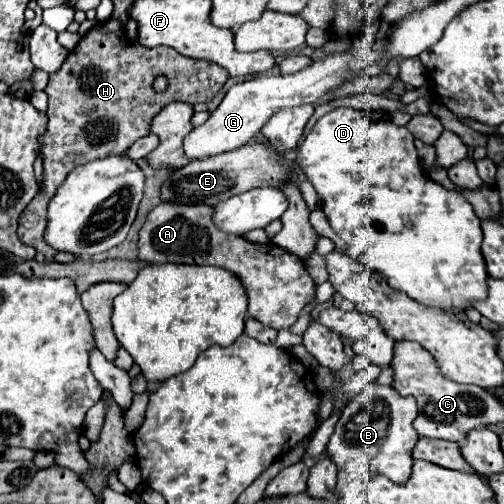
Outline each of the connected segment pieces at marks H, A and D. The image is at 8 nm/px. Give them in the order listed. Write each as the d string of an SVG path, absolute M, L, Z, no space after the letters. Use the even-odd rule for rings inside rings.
M110 18L96 24L96 28L82 36L78 46L68 54L62 68L50 74L44 90L48 94L48 130L40 138L44 144L44 192L40 192L20 216L20 240L38 248L38 252L52 262L56 252L44 240L44 230L48 226L46 208L66 174L88 160L128 150L138 138L150 134L154 116L166 104L174 100L188 104L210 102L226 80L228 72L214 62L186 58L172 52L172 48L144 48L140 44L130 44L118 20ZM158 74L164 74L170 82L168 90L162 94L152 90L152 78Z
M158 204L138 232L138 260L148 264L184 262L226 268L238 274L244 282L248 292L248 316L274 330L290 328L316 296L316 284L306 272L304 262L272 242L254 244L242 236L228 236L226 232L220 232L212 224L210 214L210 206Z
M336 108L336 110L328 112L328 114L324 114L322 118L318 118L314 128L310 130L306 140L302 142L302 146L300 146L298 154L296 154L296 162L300 164L304 176L308 178L308 182L314 186L316 194L320 196L320 208L326 214L332 230L344 240L346 254L352 260L360 262L364 268L368 268L372 272L380 272L388 280L388 284L392 288L406 292L412 300L416 300L420 304L428 304L428 306L444 308L444 310L466 310L466 308L472 308L474 302L480 302L480 300L484 300L488 296L488 272L486 272L486 262L484 262L484 256L482 256L482 250L480 250L480 244L482 244L480 218L476 216L470 202L466 202L462 198L460 192L448 190L448 188L440 186L438 182L434 182L432 178L428 178L428 174L422 170L422 166L418 162L414 136L404 126L396 126L390 120L388 114L366 112L366 110L356 110L356 108Z

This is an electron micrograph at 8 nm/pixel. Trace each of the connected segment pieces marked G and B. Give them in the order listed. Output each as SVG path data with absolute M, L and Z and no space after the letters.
M362 34L350 52L346 54L330 54L324 60L312 62L308 68L302 72L290 74L290 76L258 76L254 80L238 82L234 84L220 106L210 114L210 118L202 124L192 128L192 132L184 138L184 154L190 160L200 160L208 156L216 156L222 152L236 150L244 144L248 144L268 122L268 118L278 112L280 108L290 108L290 106L300 106L300 104L314 104L324 92L338 88L344 84L354 72L360 72L368 66L372 66L378 60L378 54L372 50L374 36L372 34Z
M376 380L370 382L356 398L352 398L342 410L342 416L326 448L338 468L338 482L334 492L344 496L350 492L350 488L370 482L376 472L396 480L396 484L408 480L412 468L412 448L416 438L420 438L412 426L416 414L416 400L412 396L400 396L392 386L382 386Z

